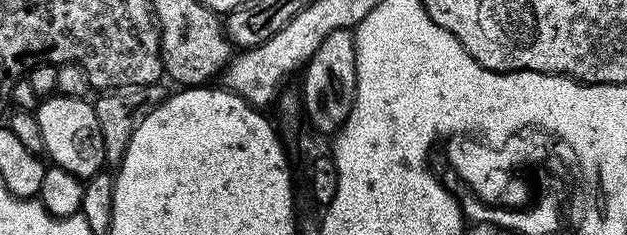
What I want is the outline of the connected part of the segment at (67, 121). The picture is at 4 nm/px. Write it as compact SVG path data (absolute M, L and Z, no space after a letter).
M55 93L37 103L36 113L40 136L44 140L44 154L53 165L83 180L106 166L104 136L100 136L100 120L96 120L93 101Z

